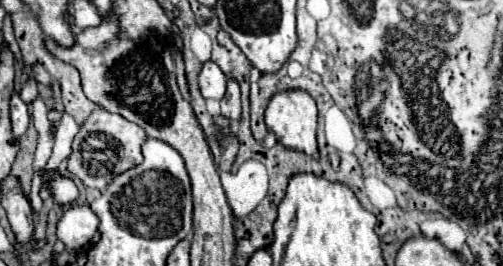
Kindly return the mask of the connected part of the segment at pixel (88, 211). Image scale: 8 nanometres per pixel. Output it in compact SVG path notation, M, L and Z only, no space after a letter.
M70 204L70 206L64 210L64 214L62 214L62 218L58 220L58 224L56 224L56 236L58 236L58 240L64 242L66 250L82 248L82 246L86 246L86 244L92 240L92 236L98 232L98 224L100 224L100 220L98 220L98 216L92 212L92 208L90 208L88 204Z

